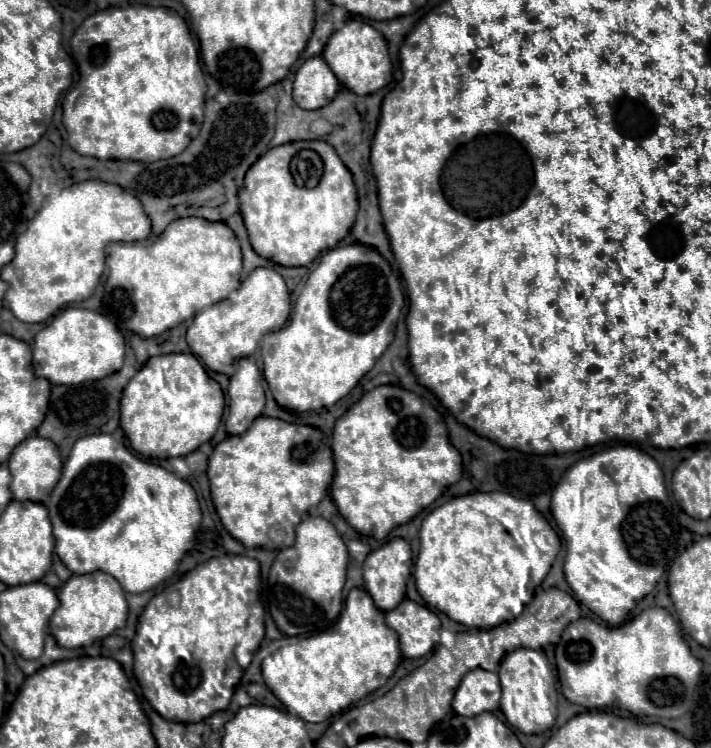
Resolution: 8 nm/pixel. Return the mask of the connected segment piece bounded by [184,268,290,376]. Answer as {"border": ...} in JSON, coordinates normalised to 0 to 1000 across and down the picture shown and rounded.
{"border":[[[360,358],[350,368],[349,372],[340,372],[339,361],[340,380],[332,388],[326,388],[315,401],[290,409],[290,414],[278,414],[276,425],[269,432],[259,433],[259,455],[264,460],[264,471],[259,472],[278,476],[298,497],[326,503],[332,497],[335,481],[354,476],[363,465],[366,452],[377,444],[394,441],[408,422],[408,393],[399,372],[383,358]]]}

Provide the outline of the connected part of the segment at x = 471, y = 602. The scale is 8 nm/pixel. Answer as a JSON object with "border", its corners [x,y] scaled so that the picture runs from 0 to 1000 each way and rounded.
{"border":[[[712,658],[653,660],[624,671],[596,693],[591,741],[582,754],[585,786],[602,810],[624,818],[633,829],[661,840],[695,840],[723,829],[737,816],[751,789],[768,773],[785,735],[785,714],[745,668],[731,668]]]}

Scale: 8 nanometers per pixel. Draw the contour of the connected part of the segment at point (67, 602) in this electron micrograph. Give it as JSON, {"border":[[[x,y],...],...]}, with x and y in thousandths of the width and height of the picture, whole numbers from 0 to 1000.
{"border":[[[129,765],[118,770],[98,770],[82,789],[84,813],[70,826],[70,845],[87,866],[127,864],[138,853],[155,850],[177,834],[180,807],[172,783],[149,765]]]}

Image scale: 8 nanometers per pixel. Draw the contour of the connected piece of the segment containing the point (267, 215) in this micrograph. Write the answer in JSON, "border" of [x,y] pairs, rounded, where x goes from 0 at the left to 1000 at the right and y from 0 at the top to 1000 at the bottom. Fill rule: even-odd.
{"border":[[[436,187],[436,190],[405,190],[405,193],[397,193],[397,195],[388,195],[388,198],[380,198],[371,209],[366,209],[349,227],[346,238],[343,238],[343,249],[338,251],[335,257],[335,265],[338,265],[338,283],[340,283],[340,291],[343,291],[343,299],[346,299],[346,307],[349,307],[349,318],[352,318],[352,326],[354,332],[360,334],[360,340],[366,340],[368,345],[385,350],[385,353],[394,353],[394,356],[433,356],[436,350],[442,350],[442,345],[456,337],[456,334],[464,334],[470,332],[487,313],[489,307],[495,305],[498,294],[501,294],[501,283],[504,283],[504,265],[501,265],[501,249],[498,249],[498,241],[495,241],[495,233],[492,227],[481,219],[478,209],[473,206],[473,201],[456,190],[456,187]],[[439,203],[439,217],[436,219],[428,219],[428,225],[416,225],[416,238],[414,238],[414,230],[411,230],[411,214],[414,217],[422,217],[422,214],[433,214],[428,209],[433,209]]]}

